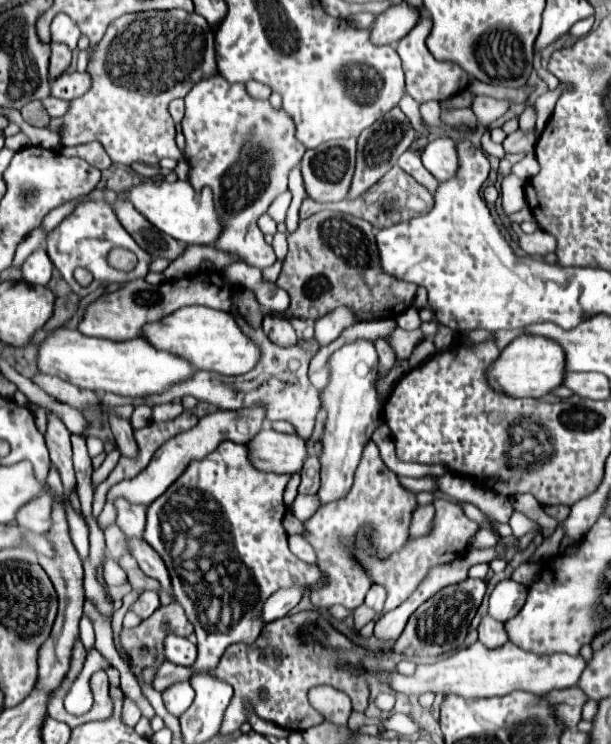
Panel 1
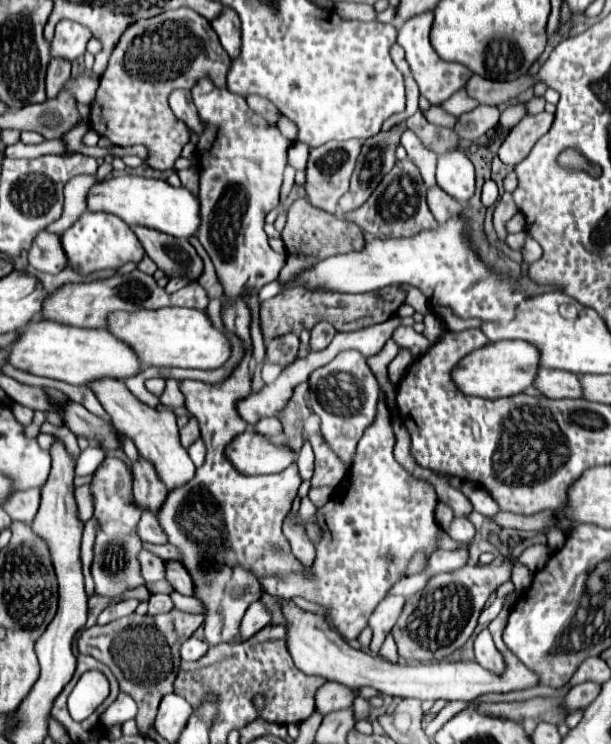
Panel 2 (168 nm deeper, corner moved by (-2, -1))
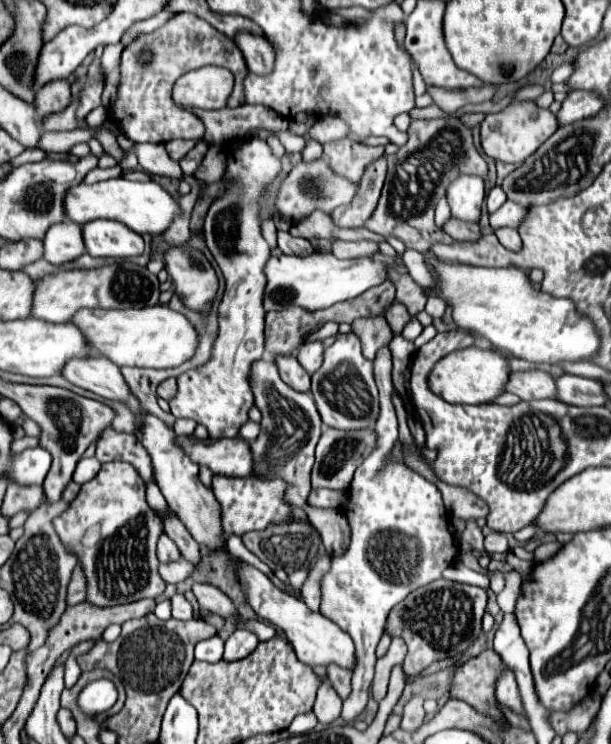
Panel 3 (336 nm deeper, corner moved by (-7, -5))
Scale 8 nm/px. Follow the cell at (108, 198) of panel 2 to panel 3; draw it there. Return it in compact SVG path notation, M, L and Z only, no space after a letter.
M123 177L109 179L103 183L93 183L93 185L79 183L79 187L71 187L71 191L67 191L65 211L67 211L67 217L79 225L95 219L113 219L113 221L125 223L129 229L133 229L139 235L143 233L159 235L169 229L175 217L183 215L179 201L173 199L161 185L153 181L135 183Z

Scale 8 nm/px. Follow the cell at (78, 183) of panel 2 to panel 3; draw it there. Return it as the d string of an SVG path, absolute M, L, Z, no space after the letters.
M115 165L115 167L111 167L111 169L99 169L99 167L95 167L85 179L83 179L83 183L99 183L99 181L105 181L105 179L113 179L113 177L119 177L121 175L121 169L119 169L119 165Z

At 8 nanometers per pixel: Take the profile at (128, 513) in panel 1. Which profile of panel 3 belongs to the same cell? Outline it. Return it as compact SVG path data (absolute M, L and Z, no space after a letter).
M163 533L159 537L159 543L157 543L157 557L163 561L163 563L169 563L169 561L177 561L181 555L179 555L179 549L175 547L175 543Z

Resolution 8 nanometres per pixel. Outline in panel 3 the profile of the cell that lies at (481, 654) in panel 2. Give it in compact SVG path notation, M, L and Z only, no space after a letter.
M503 667L497 683L495 683L495 697L499 703L511 707L513 711L523 713L523 707L519 707L519 693L517 693L517 683L515 675L509 667Z

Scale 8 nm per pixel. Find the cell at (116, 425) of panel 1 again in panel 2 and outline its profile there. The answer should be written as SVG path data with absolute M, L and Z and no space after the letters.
M142 457L132 465L132 473L134 473L136 501L142 503L142 507L146 507L148 511L154 511L154 515L156 515L168 497L164 483L158 479L154 467Z

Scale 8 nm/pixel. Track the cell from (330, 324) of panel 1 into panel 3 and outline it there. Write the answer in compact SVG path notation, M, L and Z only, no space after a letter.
M313 341L313 343L305 343L299 353L297 353L297 359L299 363L305 367L305 371L309 375L313 375L321 363L323 363L323 353L325 353L325 347L321 341Z

